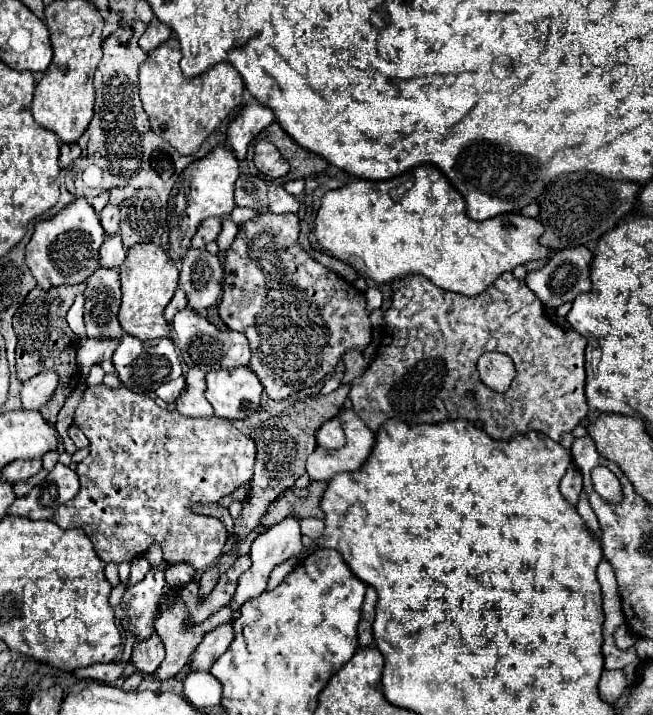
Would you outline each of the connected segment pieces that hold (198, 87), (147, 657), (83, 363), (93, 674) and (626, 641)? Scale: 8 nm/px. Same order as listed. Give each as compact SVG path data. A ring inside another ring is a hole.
M175 36L161 44L149 54L149 58L139 68L139 94L143 108L149 116L151 130L167 140L179 154L195 154L213 130L235 110L243 100L243 80L239 72L229 64L217 64L205 74L187 80L183 78L179 66L182 53Z
M153 630L153 634L145 640L135 642L131 662L135 662L135 668L143 674L151 674L157 670L157 666L163 662L163 642L159 634Z
M85 338L77 350L77 364L81 368L83 378L89 376L91 366L101 364L103 360L111 360L115 348L119 346L119 340L111 342L111 340L91 340Z
M111 662L111 664L93 664L89 668L81 668L81 670L75 670L73 676L77 680L85 680L85 678L93 678L93 680L101 680L105 684L111 684L115 682L123 672L123 664L119 662Z
M622 624L614 633L614 640L616 646L621 650L627 650L633 646L636 642L636 638L633 633L630 632L627 624Z

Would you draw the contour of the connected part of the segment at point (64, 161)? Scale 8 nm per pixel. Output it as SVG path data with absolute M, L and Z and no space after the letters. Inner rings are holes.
M61 144L59 164L61 164L63 168L67 168L69 164L73 164L79 156L81 156L81 148L79 148L77 144Z

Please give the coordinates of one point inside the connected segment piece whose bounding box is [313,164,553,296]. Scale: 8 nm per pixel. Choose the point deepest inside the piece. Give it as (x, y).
(417, 223)

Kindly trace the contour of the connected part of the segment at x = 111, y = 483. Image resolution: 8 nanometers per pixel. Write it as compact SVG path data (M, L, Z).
M105 384L87 388L83 392L83 400L75 410L75 424L89 438L91 452L81 464L77 464L77 474L81 480L79 496L59 506L55 514L55 522L61 528L81 526L103 562L131 562L153 542L161 544L163 558L169 564L189 562L195 566L195 570L205 570L219 560L227 542L225 524L217 518L199 518L191 514L189 504L219 502L223 496L231 494L231 490L253 478L257 448L251 438L239 432L229 420L215 416L209 420L183 418L157 406L155 400L145 394L137 394L127 386L111 390Z

